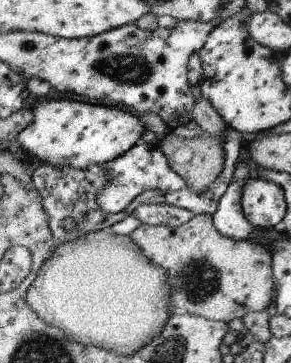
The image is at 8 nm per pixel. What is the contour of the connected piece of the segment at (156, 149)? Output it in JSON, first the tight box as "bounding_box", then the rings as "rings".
{"bounding_box":[100,142,188,213],"rings":[[[141,142],[118,160],[106,164],[104,168],[108,168],[110,174],[110,186],[100,194],[100,206],[108,213],[123,212],[132,204],[134,198],[144,194],[146,190],[178,191],[188,187],[188,184],[178,176],[178,172],[172,168],[160,142],[152,144]]]}

